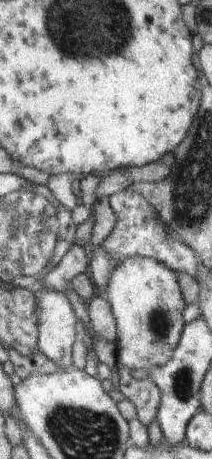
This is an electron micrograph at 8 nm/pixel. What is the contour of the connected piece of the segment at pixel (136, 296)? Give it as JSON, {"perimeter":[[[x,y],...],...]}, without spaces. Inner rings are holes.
{"perimeter":[[[126,257],[118,266],[112,267],[104,297],[110,304],[117,326],[115,365],[119,370],[119,391],[134,404],[138,420],[148,429],[158,414],[160,388],[152,376],[132,378],[132,372],[164,366],[178,346],[185,325],[182,311],[187,304],[177,273],[150,258]]]}

